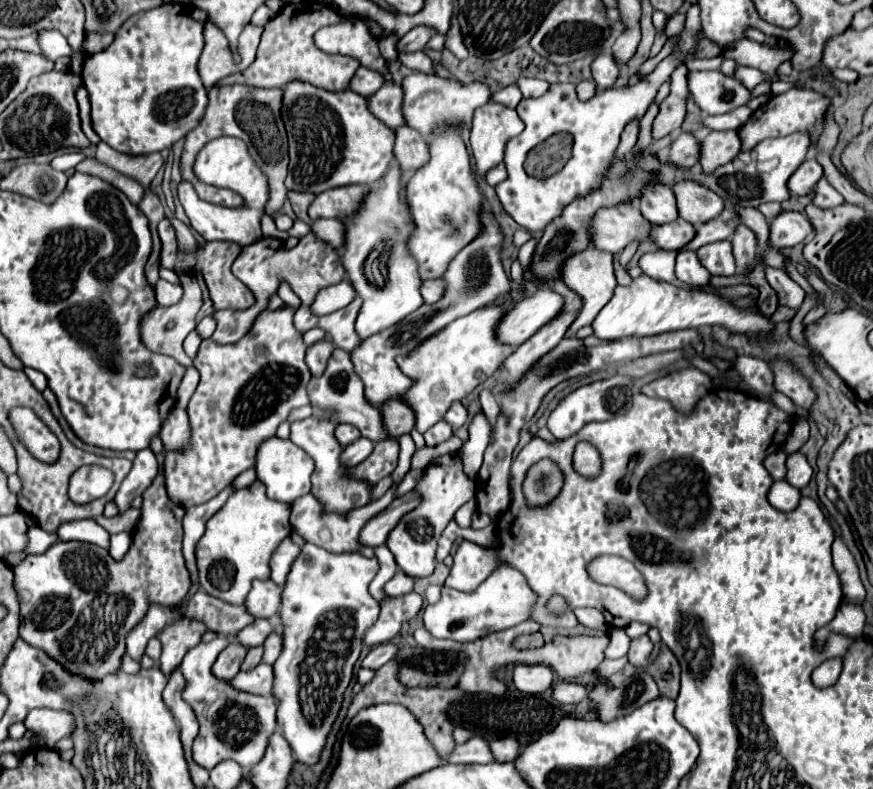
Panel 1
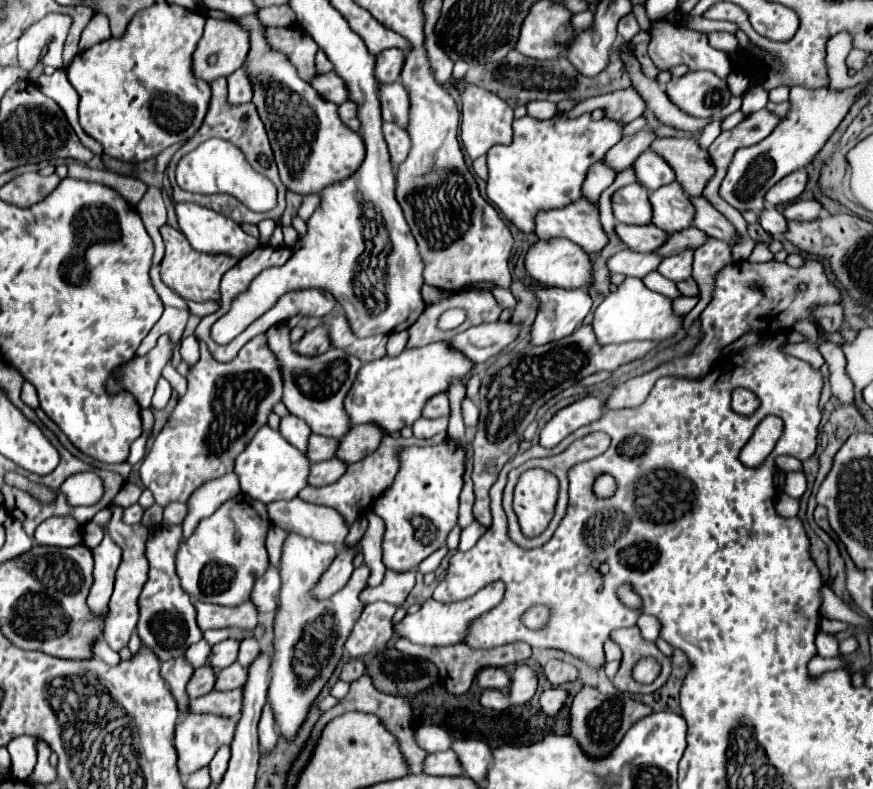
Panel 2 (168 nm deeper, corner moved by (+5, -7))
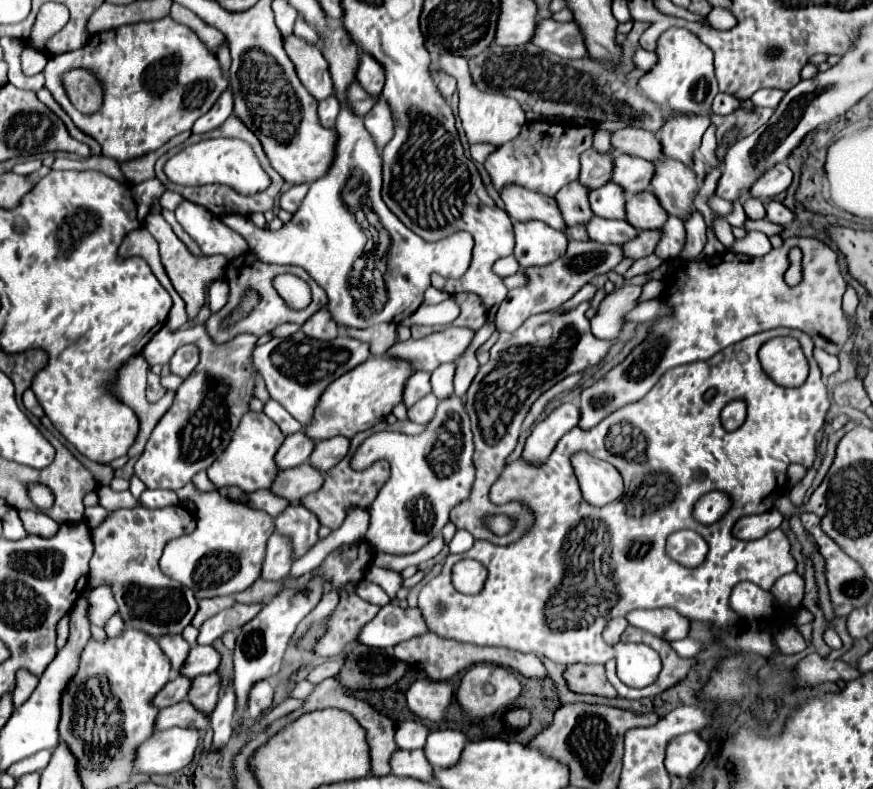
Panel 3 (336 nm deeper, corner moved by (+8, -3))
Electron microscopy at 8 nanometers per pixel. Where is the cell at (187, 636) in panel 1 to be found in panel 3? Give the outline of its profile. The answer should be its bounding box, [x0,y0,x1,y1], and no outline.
[90,504,198,638]

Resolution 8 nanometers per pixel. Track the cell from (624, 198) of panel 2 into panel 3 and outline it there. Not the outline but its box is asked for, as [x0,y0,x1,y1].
[588,182,624,218]

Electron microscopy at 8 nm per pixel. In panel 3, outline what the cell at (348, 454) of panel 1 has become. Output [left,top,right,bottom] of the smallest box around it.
[272,462,322,504]

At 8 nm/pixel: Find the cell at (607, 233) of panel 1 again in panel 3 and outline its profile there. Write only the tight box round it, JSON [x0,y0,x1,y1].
[500,184,566,230]

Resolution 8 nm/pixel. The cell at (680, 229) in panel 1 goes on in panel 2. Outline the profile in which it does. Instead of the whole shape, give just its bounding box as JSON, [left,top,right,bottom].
[615,224,667,252]

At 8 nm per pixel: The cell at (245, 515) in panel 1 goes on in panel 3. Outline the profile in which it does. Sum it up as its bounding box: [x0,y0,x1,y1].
[160,484,274,598]

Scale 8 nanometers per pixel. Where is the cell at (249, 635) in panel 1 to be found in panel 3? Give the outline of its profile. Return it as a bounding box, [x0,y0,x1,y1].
[180,646,220,680]

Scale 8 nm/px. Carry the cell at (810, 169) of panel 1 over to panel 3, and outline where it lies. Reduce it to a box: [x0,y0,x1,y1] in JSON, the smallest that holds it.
[750,162,792,200]

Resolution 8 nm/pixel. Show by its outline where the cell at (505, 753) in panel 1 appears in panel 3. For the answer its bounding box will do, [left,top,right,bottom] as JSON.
[424,730,466,768]

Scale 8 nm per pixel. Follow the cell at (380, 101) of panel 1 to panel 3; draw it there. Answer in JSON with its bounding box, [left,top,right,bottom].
[318,96,340,128]

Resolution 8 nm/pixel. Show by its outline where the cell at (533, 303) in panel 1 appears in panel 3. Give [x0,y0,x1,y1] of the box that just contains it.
[388,326,474,372]

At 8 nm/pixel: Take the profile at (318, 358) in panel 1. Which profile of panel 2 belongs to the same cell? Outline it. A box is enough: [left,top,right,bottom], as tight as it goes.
[295,326,331,356]

